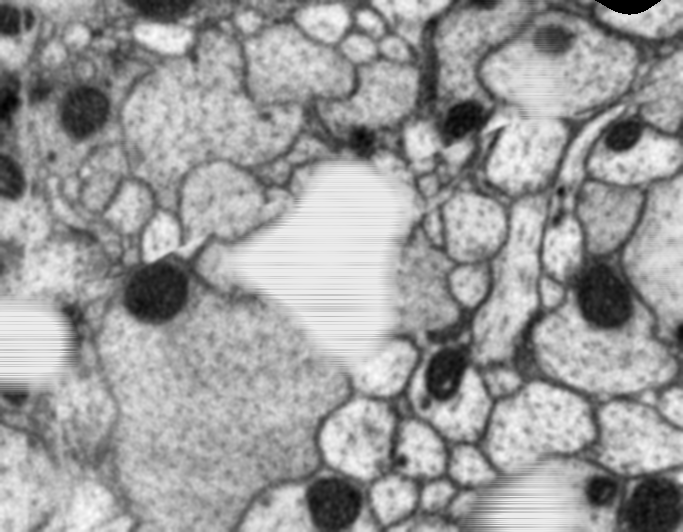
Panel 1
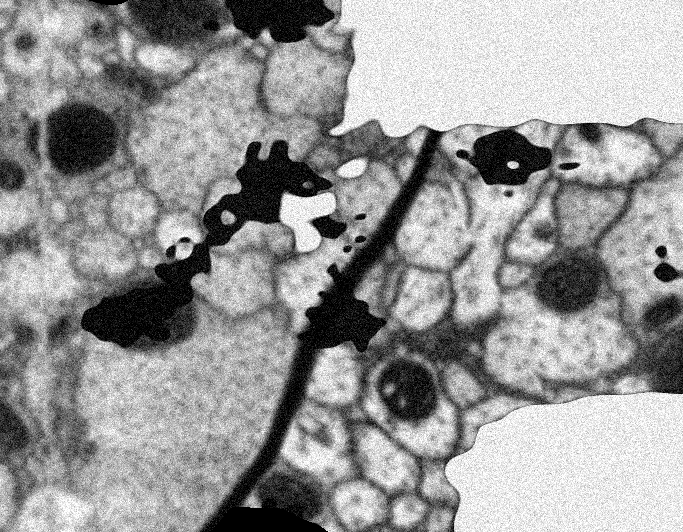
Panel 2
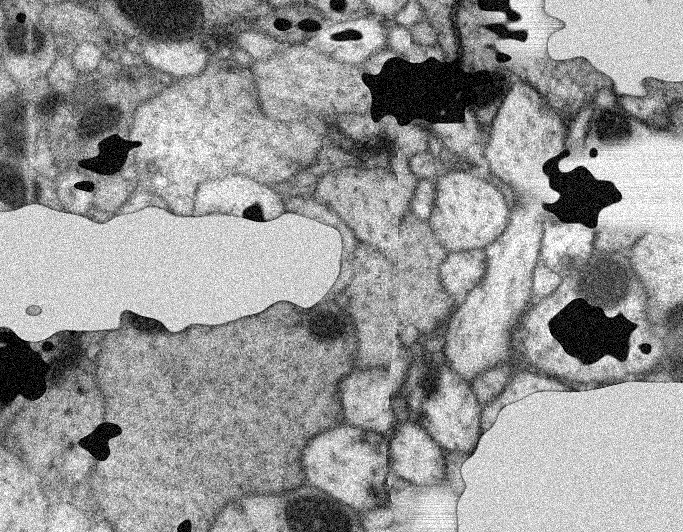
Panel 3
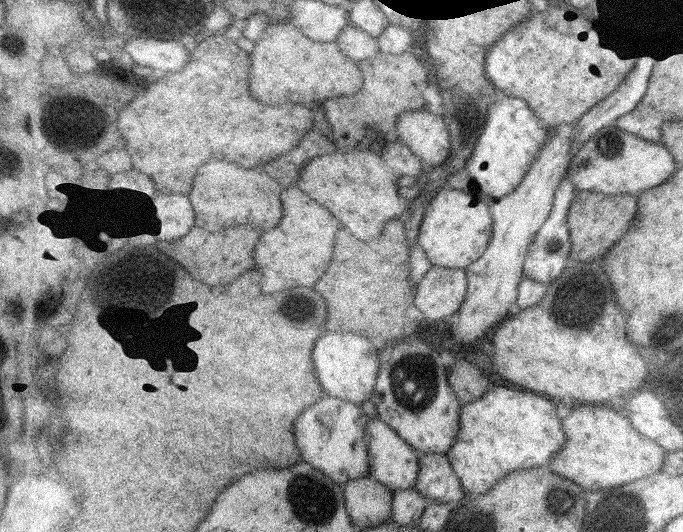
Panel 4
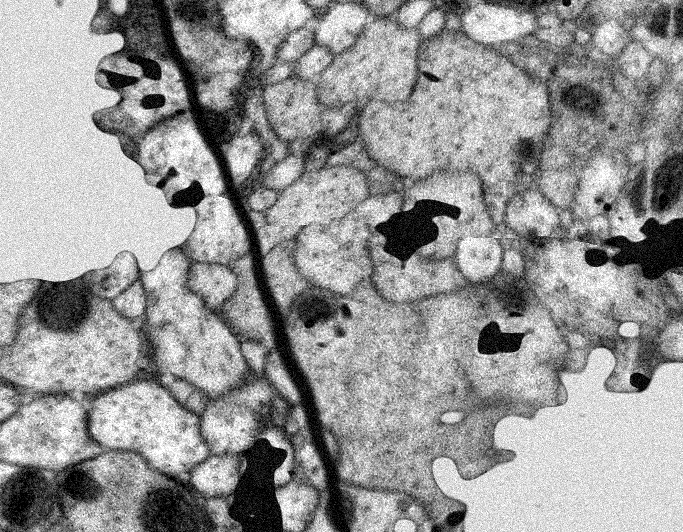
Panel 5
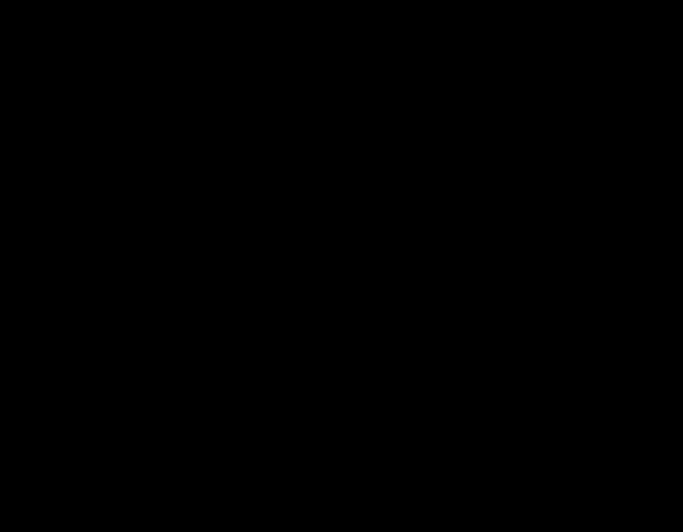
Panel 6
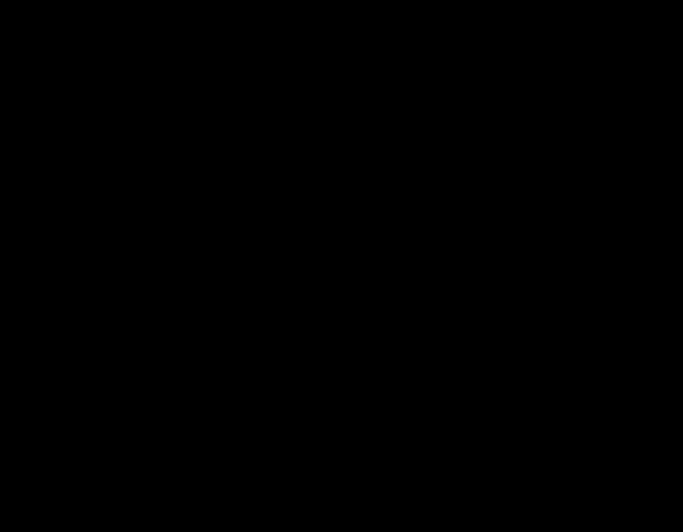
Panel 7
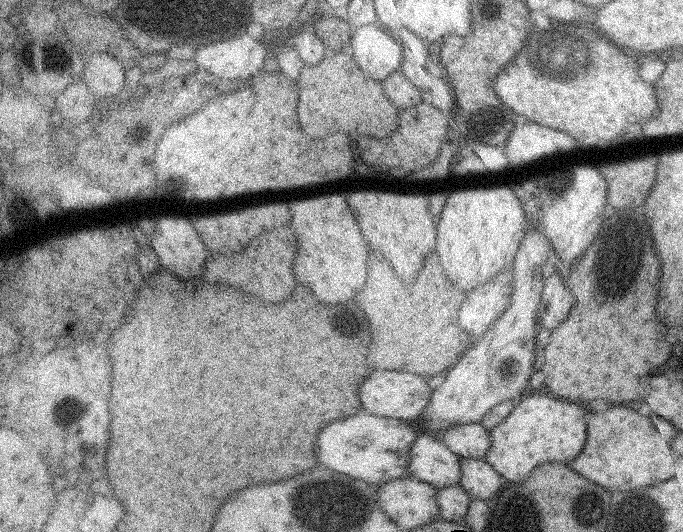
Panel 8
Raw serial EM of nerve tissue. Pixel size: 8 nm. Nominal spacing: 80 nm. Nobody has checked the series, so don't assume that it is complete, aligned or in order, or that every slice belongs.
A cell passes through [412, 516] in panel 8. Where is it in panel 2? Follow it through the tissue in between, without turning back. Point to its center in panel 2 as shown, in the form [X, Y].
[361, 506]

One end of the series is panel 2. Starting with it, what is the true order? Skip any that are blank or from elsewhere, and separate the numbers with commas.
2, 4, 1, 3, 5, 8

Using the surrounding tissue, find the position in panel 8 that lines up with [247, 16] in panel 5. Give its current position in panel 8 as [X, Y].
[442, 10]

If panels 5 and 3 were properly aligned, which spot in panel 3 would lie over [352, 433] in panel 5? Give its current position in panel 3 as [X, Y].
[293, 444]

